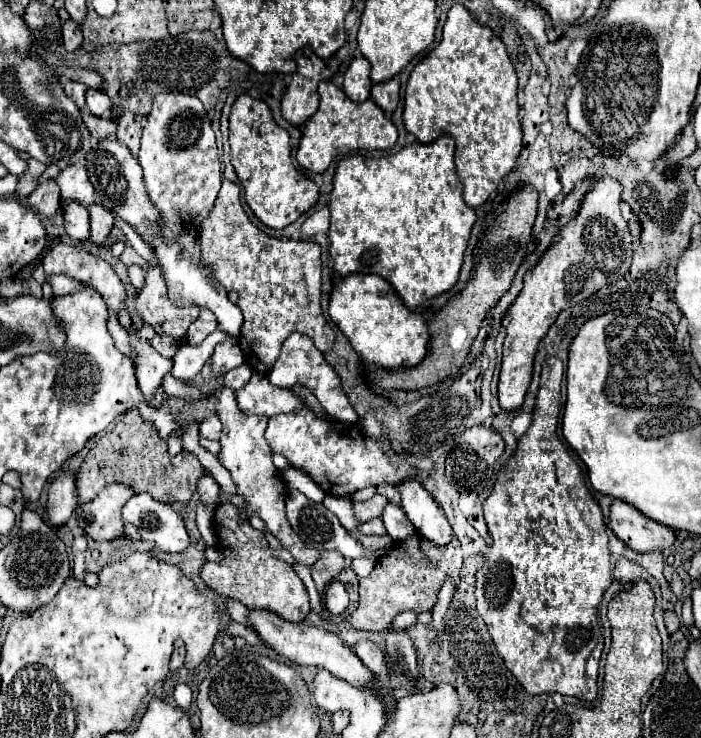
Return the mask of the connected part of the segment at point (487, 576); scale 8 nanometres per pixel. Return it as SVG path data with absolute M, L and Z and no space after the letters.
M548 358L544 362L532 424L526 430L526 434L518 440L516 452L506 460L504 468L498 472L496 484L494 484L490 496L482 504L484 518L486 518L486 524L488 524L488 530L490 530L490 536L492 536L494 542L488 548L488 554L486 554L486 564L488 566L482 566L476 572L476 606L478 606L480 616L488 624L488 632L490 632L490 636L496 644L496 650L502 656L506 668L516 676L516 680L522 684L522 688L528 694L560 692L560 694L568 694L568 696L576 696L576 698L582 698L586 702L592 702L598 694L598 684L596 684L598 674L586 674L586 662L588 662L590 654L594 652L594 648L598 646L598 642L602 638L602 626L598 622L598 606L600 606L600 600L602 600L606 588L612 582L612 564L610 564L610 558L608 558L608 536L606 536L606 526L604 526L604 520L602 520L602 510L600 510L598 502L594 500L594 496L590 494L590 490L586 488L586 482L582 478L582 472L580 472L578 464L574 462L574 458L570 456L570 452L566 450L566 446L558 438L558 416L560 416L560 408L562 408L562 396L560 396L562 374L564 374L564 366L562 366L560 358Z

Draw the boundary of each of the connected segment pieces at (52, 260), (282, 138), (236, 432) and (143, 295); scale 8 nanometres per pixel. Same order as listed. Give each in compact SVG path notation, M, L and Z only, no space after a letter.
M56 244L54 248L50 248L44 256L44 270L46 270L46 276L52 276L52 274L64 274L64 276L72 276L80 282L86 282L90 284L106 302L106 306L120 318L122 310L126 310L126 290L124 290L124 284L120 282L120 278L116 276L116 272L112 270L112 266L108 262L104 262L102 258L86 252L84 248L80 246L72 246L72 244Z
M240 94L230 110L228 140L232 148L232 166L244 186L246 204L262 224L278 230L286 228L316 204L318 186L294 168L290 156L290 136L274 122L266 102L256 100L250 94Z
M222 386L218 390L208 392L208 396L210 394L218 400L218 416L222 420L222 438L220 438L222 452L220 452L218 460L232 474L232 478L238 486L238 494L248 500L248 508L244 508L244 514L250 516L250 512L256 512L264 520L266 528L280 540L280 544L290 550L290 554L296 558L296 562L312 566L318 560L320 552L306 548L304 542L294 534L294 530L290 528L290 524L286 520L286 512L284 512L286 486L280 478L280 472L272 464L272 450L264 438L266 418L244 414L236 404L236 396L234 396L232 388Z
M152 268L146 274L146 284L138 292L136 308L142 320L158 334L168 334L176 342L182 342L188 326L198 318L198 306L174 306L168 300L166 282L160 268Z

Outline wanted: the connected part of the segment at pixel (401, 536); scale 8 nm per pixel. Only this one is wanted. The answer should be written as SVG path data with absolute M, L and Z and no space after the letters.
M396 504L386 506L386 510L384 510L384 514L382 514L382 520L384 520L384 526L386 526L386 530L388 530L388 536L390 536L394 542L404 542L404 540L410 538L412 534L416 534L414 524L406 518L406 514L402 512L402 508L396 506Z

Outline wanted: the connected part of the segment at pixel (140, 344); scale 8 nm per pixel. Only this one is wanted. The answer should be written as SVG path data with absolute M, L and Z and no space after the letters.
M126 328L128 336L130 336L130 348L134 354L134 366L136 366L136 376L138 376L138 384L142 388L142 392L146 394L146 398L152 398L154 392L160 386L162 376L166 374L166 370L170 370L170 358L160 356L146 338L138 338L136 332L132 328Z

